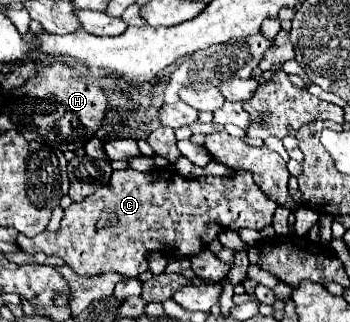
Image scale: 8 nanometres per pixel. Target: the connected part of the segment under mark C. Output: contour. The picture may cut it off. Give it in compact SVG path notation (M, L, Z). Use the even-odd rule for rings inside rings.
M157 167L147 173L139 173L133 169L121 169L113 171L111 181L103 187L99 187L93 195L79 203L71 203L65 209L65 217L61 221L61 229L57 233L43 231L35 237L25 237L23 233L17 235L17 245L23 253L45 253L45 255L57 255L67 261L67 265L83 277L91 277L97 273L121 273L125 277L139 277L147 271L147 253L151 251L163 251L167 257L193 257L217 235L225 229L239 231L243 227L261 231L265 225L271 225L273 213L277 209L277 203L255 187L255 181L247 171L237 171L235 179L225 177L199 177L199 179L185 179L181 177L173 167Z

